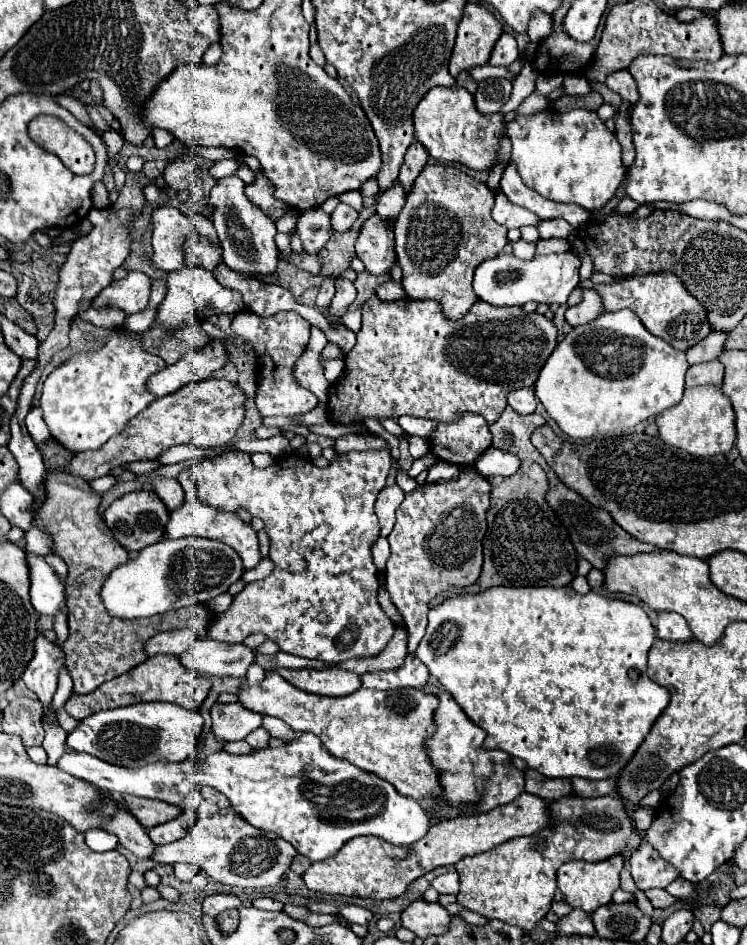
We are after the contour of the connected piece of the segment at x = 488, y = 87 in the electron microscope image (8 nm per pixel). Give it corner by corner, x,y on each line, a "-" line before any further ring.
488,78
488,80
480,80
476,94
474,94
474,102
480,114
496,114
500,112
502,104
508,102
510,98
510,90
512,84
504,78

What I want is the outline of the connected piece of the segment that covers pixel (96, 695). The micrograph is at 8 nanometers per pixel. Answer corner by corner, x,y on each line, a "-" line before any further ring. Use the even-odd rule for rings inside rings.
160,654
160,656
150,656
146,662
138,664
130,672
98,686
96,690
92,690
86,696
80,696
80,694
70,696
70,700
66,702
64,708
76,720
84,720
86,716
100,712
100,710
118,708
118,706
126,706
126,704
138,704
138,702
154,702
154,700
172,702
172,704
184,706
188,710
198,710
202,706
204,698
208,696
208,690
210,690
208,678
200,676
198,672
190,670
188,666
182,666
180,658
176,658
172,654

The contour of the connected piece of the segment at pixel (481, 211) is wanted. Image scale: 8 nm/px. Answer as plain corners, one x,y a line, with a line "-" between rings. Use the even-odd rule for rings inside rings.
444,164
426,166
422,170
410,194
406,196
406,206
402,208
394,224
394,250
404,274
402,286
408,298
436,300
440,302
442,312
446,312
446,316
452,320
462,318
470,310
470,306
478,300
472,290
472,276
476,266
482,264
486,258
494,258
496,254
500,254
502,248
508,244
508,230
492,220
492,206
494,192
486,184
464,174
462,170

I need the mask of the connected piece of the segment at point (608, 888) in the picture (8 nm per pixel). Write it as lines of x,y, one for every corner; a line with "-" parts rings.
616,854
614,858
606,858
602,862
582,862
570,860
558,868
558,888
564,892
566,902
574,908
582,908
586,912
594,912
596,908
608,904
612,900
612,892
620,886
620,870
626,864
624,854

